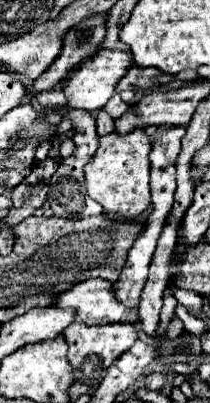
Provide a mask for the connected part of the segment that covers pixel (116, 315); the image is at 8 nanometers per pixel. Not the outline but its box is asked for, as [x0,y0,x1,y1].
[56,278,138,324]

